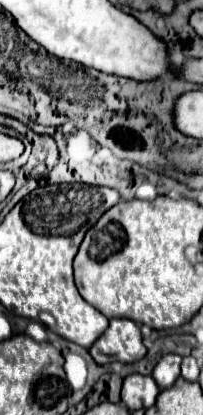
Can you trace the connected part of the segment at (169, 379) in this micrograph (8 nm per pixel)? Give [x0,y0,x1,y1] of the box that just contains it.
[151,354,181,390]

